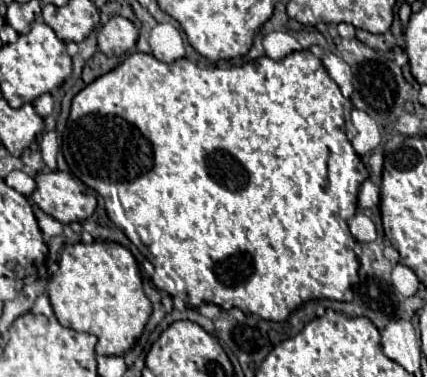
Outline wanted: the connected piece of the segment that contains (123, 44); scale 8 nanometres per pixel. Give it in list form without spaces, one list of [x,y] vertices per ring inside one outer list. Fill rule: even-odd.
[[[112,17],[100,31],[98,31],[98,49],[106,57],[120,57],[126,51],[136,49],[138,29],[124,17]]]

